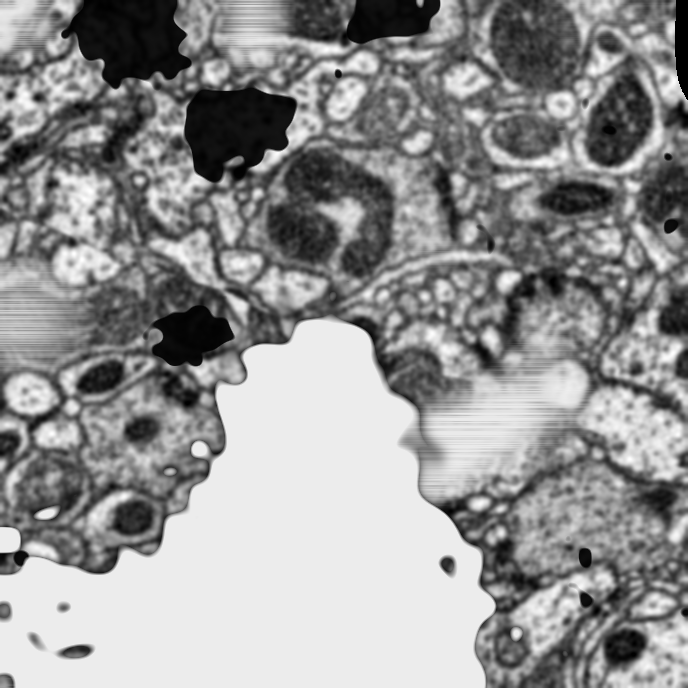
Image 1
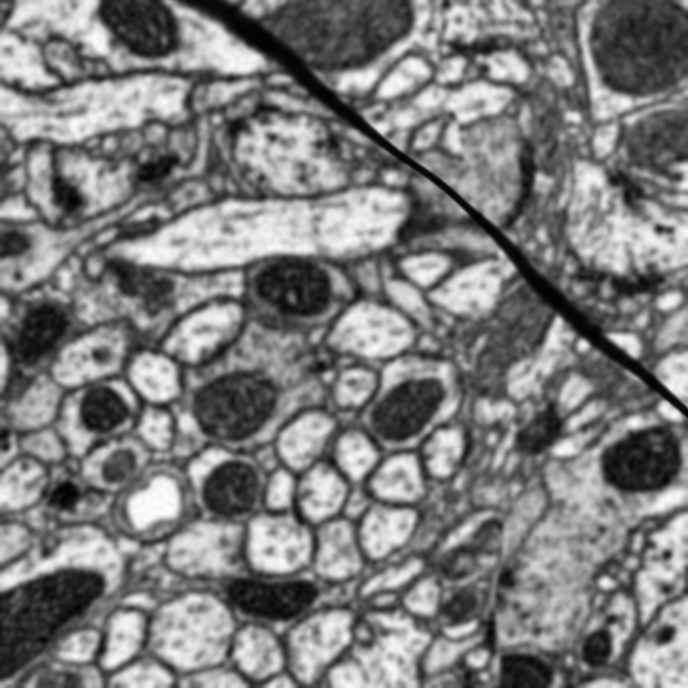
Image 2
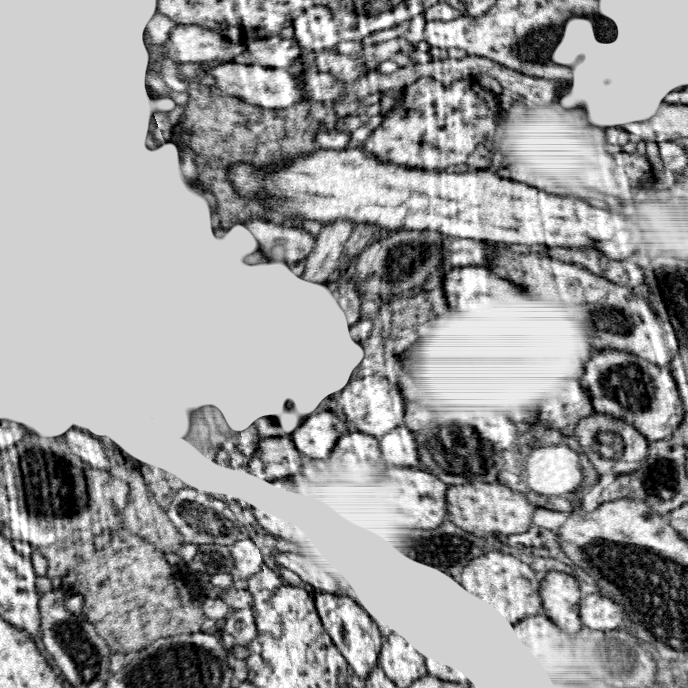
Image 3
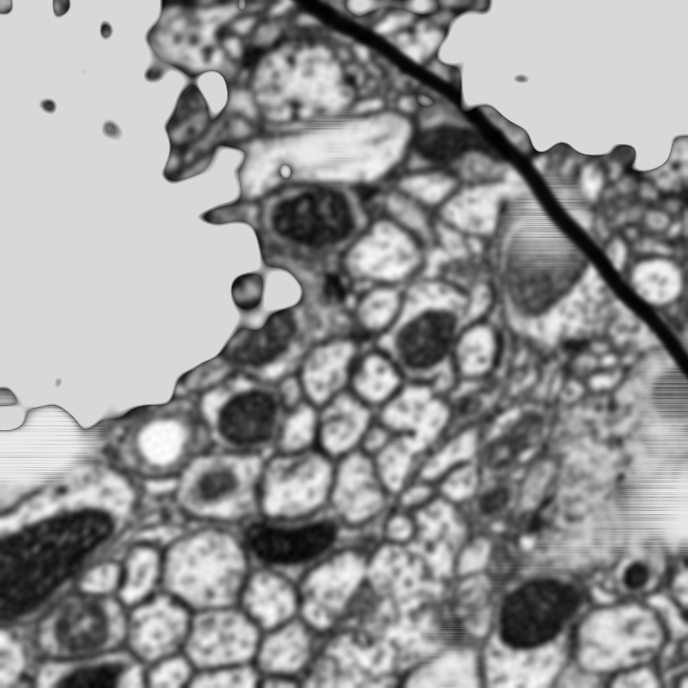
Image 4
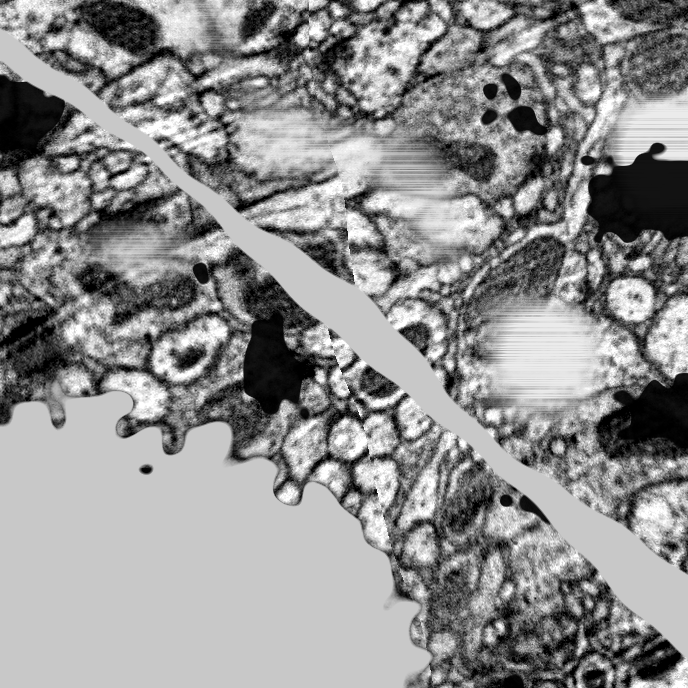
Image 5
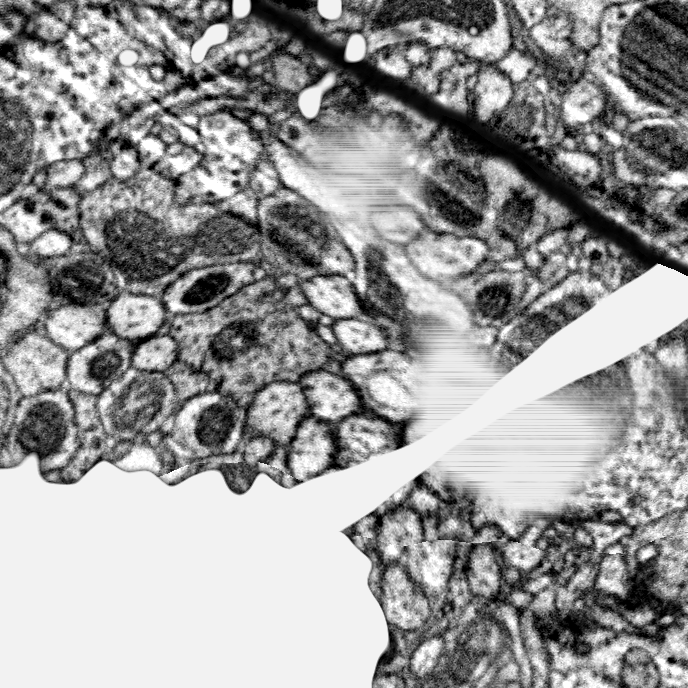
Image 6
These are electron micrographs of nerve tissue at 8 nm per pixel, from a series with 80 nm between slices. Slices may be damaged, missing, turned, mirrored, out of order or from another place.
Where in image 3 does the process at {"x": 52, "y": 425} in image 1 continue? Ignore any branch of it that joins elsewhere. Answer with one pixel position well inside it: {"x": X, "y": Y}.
{"x": 562, "y": 404}

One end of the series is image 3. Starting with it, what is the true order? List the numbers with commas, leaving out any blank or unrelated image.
3, 2, 4, 5, 6, 1

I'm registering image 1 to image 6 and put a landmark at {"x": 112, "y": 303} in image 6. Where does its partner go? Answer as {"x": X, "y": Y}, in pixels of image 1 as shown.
{"x": 12, "y": 378}

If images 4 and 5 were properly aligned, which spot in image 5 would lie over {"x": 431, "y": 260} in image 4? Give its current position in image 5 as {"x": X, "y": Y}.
{"x": 419, "y": 273}

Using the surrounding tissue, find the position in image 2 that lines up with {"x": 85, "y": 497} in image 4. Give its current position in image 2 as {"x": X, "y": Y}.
{"x": 64, "y": 564}

